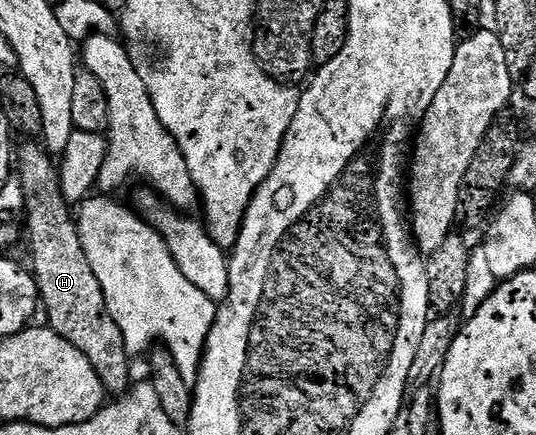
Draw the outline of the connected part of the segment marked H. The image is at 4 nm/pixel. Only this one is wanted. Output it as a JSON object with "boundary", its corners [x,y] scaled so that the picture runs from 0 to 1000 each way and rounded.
{"boundary":[[[43,329],[50,333],[34,336],[32,343],[32,402],[45,421],[45,439],[49,444],[49,478],[47,497],[50,494],[50,526],[47,531],[47,554],[58,561],[58,582],[65,589],[65,618],[62,616],[62,634],[69,660],[73,662],[73,690],[76,694],[78,717],[88,717],[91,736],[91,754],[106,770],[114,770],[114,779],[121,779],[129,789],[136,789],[136,798],[144,798],[144,807],[151,807],[166,825],[166,834],[174,834],[174,853],[181,853],[181,862],[188,871],[192,892],[207,908],[229,908],[243,897],[248,883],[244,869],[244,830],[237,800],[233,798],[233,779],[226,770],[226,752],[218,752],[218,743],[211,743],[211,724],[203,724],[203,706],[196,706],[196,678],[188,669],[188,651],[181,651],[181,632],[174,632],[174,611],[166,607],[166,595],[159,589],[159,568],[151,568],[151,549],[147,547],[147,522],[142,501],[136,497],[134,474],[129,469],[123,453],[118,451],[118,437],[110,432],[110,395],[106,379],[99,372],[97,354],[90,352],[78,331],[58,333],[65,329]]]}

